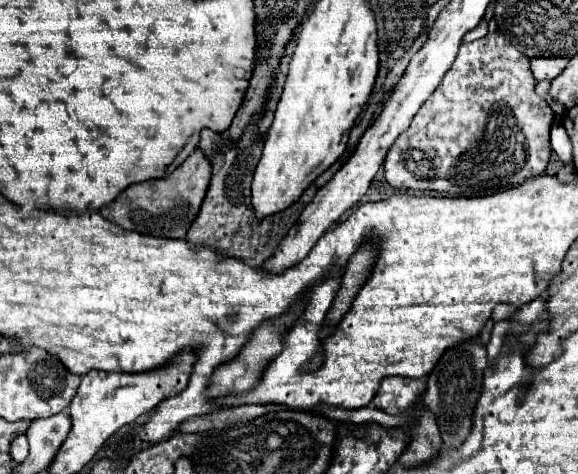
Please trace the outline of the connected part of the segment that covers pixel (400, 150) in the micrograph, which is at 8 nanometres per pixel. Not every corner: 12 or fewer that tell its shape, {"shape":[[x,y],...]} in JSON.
{"shape":[[464,43],[388,149],[386,181],[456,197],[542,175],[528,57]]}

